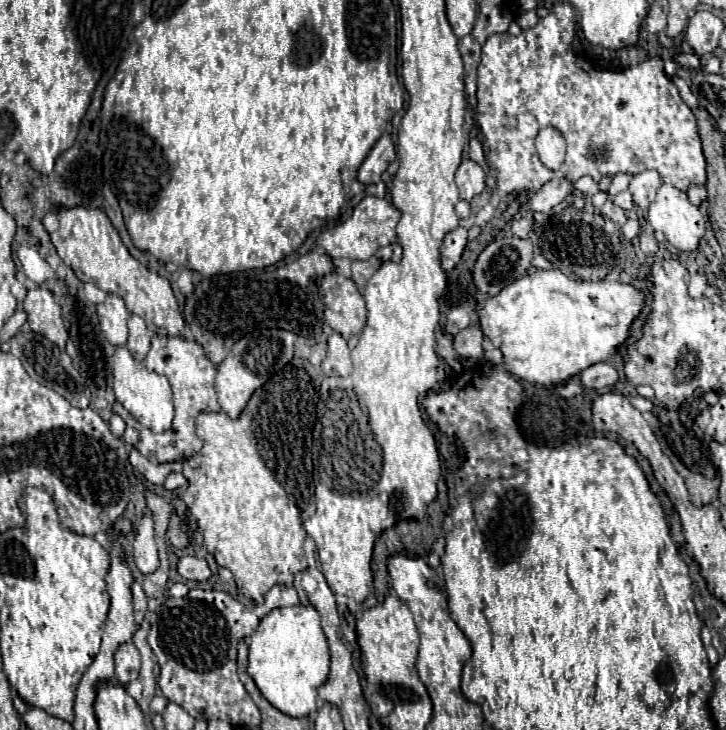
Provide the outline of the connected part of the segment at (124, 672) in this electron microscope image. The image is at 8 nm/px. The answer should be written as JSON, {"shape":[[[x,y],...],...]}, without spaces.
{"shape":[[[132,642],[120,644],[120,648],[114,654],[114,662],[116,662],[116,680],[120,684],[126,686],[130,680],[138,678],[140,654],[138,654],[138,650],[136,650],[136,646]]]}

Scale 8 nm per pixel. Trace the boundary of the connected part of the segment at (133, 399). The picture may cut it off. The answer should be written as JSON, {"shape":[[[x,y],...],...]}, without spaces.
{"shape":[[[118,346],[114,354],[114,394],[116,400],[146,428],[152,432],[164,432],[172,426],[172,388],[166,376],[146,370],[144,362],[136,360],[126,346]]]}

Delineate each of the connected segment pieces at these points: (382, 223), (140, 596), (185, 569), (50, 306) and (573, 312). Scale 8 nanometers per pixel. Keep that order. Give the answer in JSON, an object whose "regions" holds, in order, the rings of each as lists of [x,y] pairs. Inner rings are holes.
{"regions":[[[[364,196],[362,202],[354,208],[352,216],[334,228],[326,228],[318,234],[316,246],[322,248],[330,258],[350,258],[350,260],[368,260],[378,248],[396,242],[396,224],[400,212],[384,198]]],[[[140,582],[132,584],[132,594],[134,594],[134,618],[136,618],[136,624],[140,626],[144,620],[144,614],[146,614],[146,594],[144,594]]],[[[182,556],[178,560],[178,574],[184,580],[208,580],[210,578],[210,568],[206,564],[206,560],[196,558],[196,556]]],[[[36,286],[28,290],[28,296],[24,298],[22,308],[26,310],[28,324],[36,334],[46,336],[58,348],[66,346],[68,330],[64,328],[64,322],[62,322],[62,308],[48,288]]],[[[552,268],[536,270],[520,276],[518,280],[512,280],[506,288],[502,288],[502,292],[498,292],[498,296],[480,300],[476,312],[480,316],[482,332],[490,338],[494,348],[502,352],[504,368],[512,372],[512,376],[546,388],[556,388],[566,380],[578,376],[578,372],[584,368],[612,358],[630,336],[630,324],[638,318],[642,308],[644,294],[632,284],[624,284],[620,280],[570,280],[558,268]]]]}

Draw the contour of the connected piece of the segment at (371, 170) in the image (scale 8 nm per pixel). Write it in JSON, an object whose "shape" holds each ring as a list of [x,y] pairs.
{"shape":[[[386,132],[386,134],[380,136],[380,140],[372,146],[370,154],[362,162],[362,166],[358,170],[358,180],[362,184],[380,182],[382,172],[386,172],[386,168],[392,160],[396,160],[396,150],[394,150],[394,142],[392,142],[390,134]]]}

